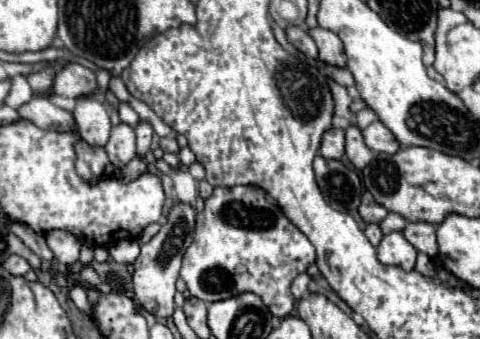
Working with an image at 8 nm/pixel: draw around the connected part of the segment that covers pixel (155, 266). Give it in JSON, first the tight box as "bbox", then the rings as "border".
{"bbox":[133,204,195,318],"border":[[[177,204],[169,212],[167,224],[161,226],[159,234],[155,234],[147,244],[141,246],[141,254],[133,264],[135,266],[133,292],[141,308],[151,312],[153,316],[171,318],[175,312],[175,292],[177,292],[175,282],[179,278],[183,254],[193,240],[193,228],[195,228],[195,210],[187,204]]]}

